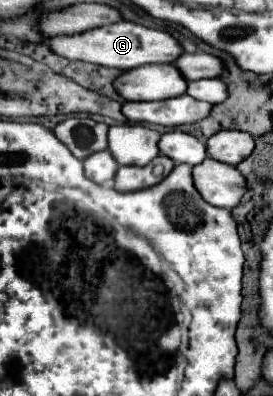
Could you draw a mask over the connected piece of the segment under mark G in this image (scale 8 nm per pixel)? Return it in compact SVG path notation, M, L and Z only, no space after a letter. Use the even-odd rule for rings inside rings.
M121 20L111 26L95 28L85 34L75 34L75 36L55 36L47 38L49 48L65 56L69 60L83 60L107 68L119 68L119 70L133 70L145 64L165 64L165 62L175 62L183 54L183 46L165 30L153 30L135 22Z

